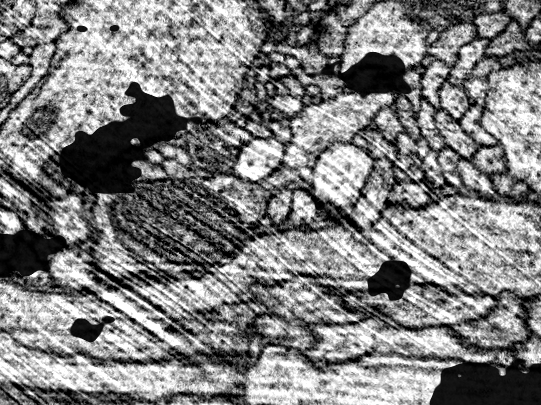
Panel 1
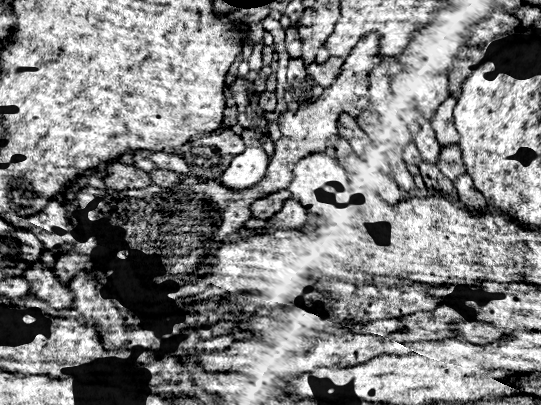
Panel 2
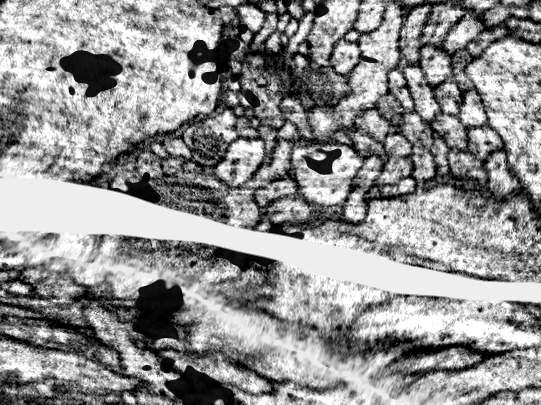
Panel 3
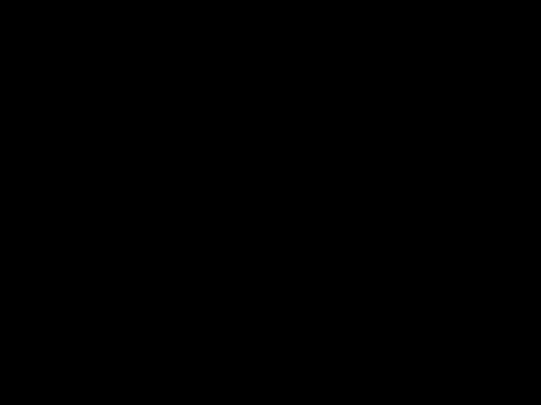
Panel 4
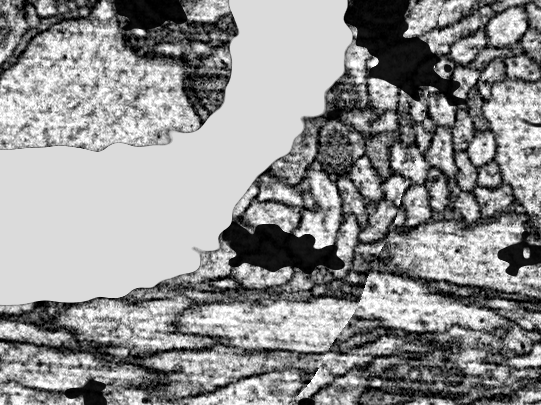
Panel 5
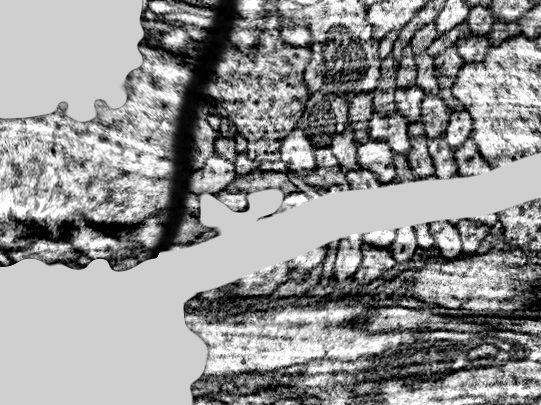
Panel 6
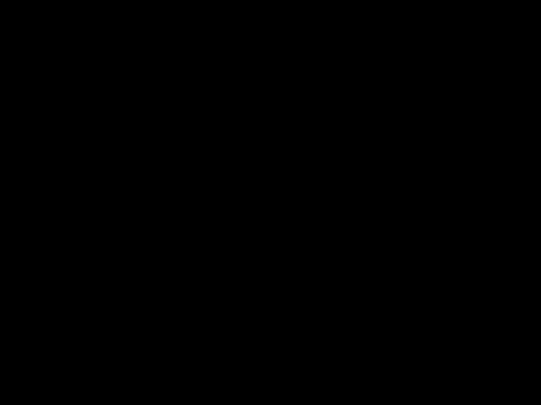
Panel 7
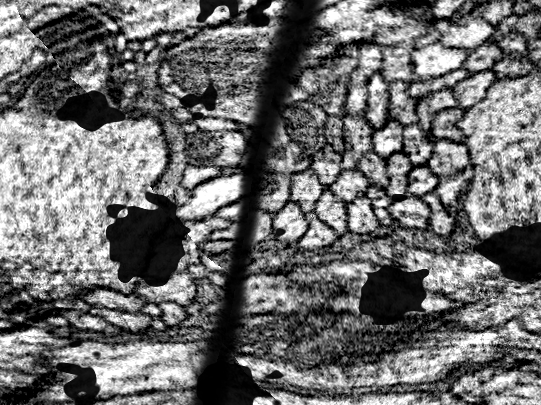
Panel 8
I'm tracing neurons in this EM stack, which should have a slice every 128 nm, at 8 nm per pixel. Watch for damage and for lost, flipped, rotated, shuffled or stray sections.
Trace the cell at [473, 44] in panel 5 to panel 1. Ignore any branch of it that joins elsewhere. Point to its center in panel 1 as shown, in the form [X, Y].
[523, 10]

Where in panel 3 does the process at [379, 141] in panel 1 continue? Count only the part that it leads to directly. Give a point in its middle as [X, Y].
[367, 146]

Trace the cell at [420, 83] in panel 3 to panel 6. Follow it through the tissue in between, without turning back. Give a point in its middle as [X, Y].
[421, 163]

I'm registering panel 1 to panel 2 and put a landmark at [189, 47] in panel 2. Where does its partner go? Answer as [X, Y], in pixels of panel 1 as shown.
[202, 43]

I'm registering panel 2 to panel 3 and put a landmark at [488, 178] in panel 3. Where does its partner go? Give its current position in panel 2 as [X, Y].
[457, 203]

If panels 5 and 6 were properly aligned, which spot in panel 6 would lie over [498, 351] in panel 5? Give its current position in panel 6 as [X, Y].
[480, 360]

